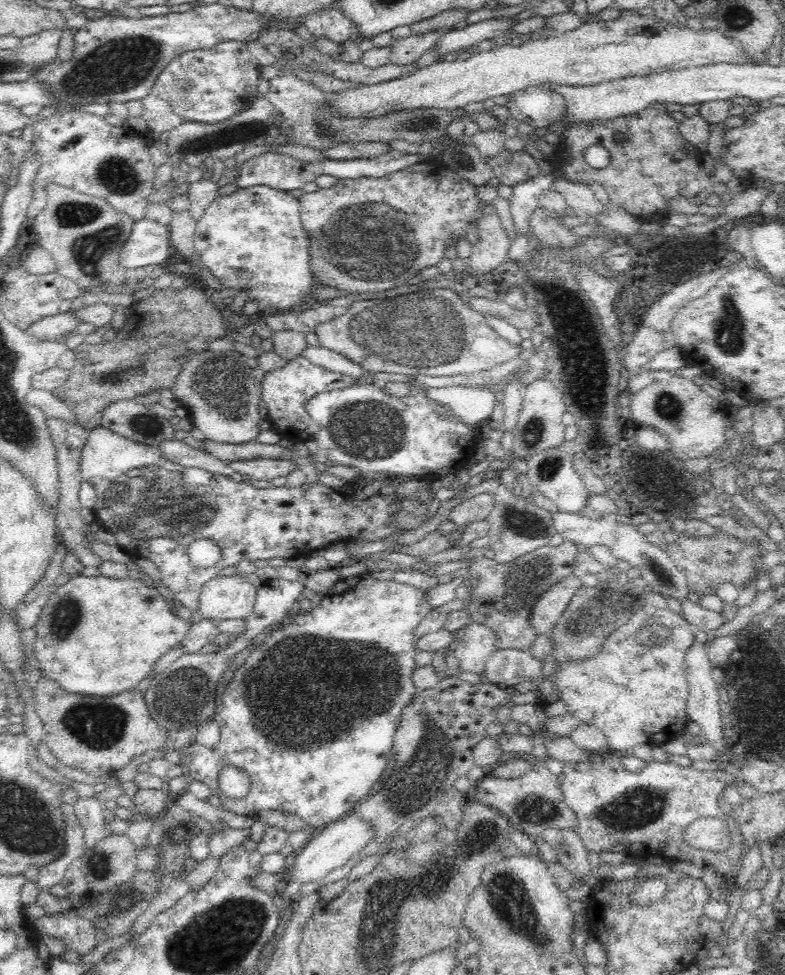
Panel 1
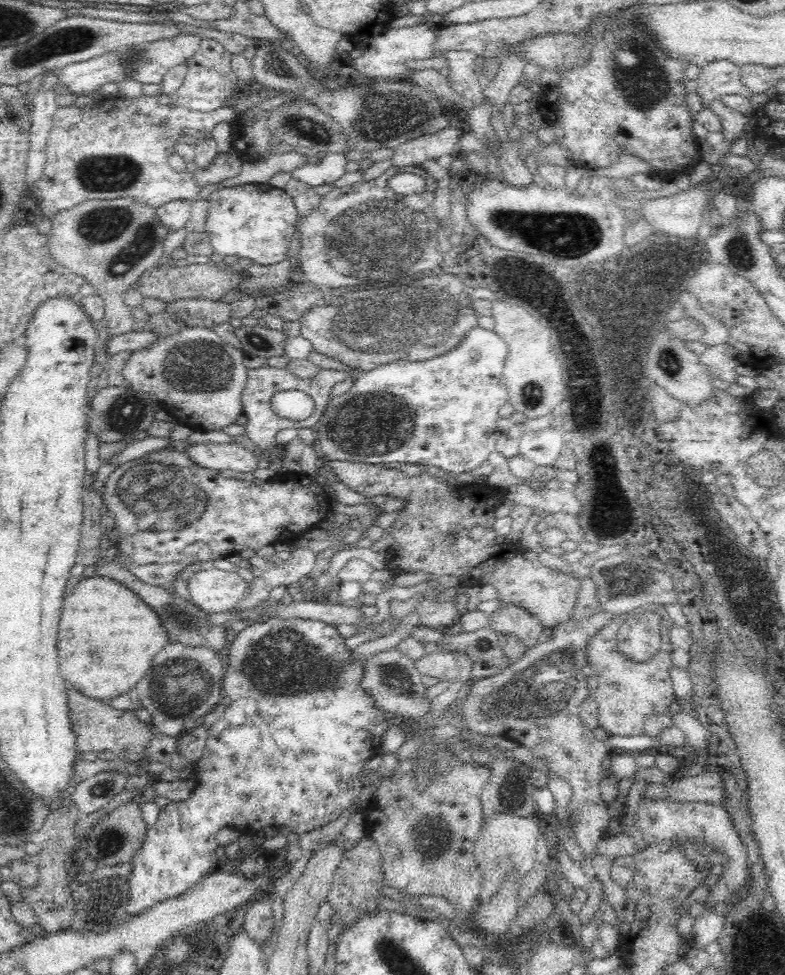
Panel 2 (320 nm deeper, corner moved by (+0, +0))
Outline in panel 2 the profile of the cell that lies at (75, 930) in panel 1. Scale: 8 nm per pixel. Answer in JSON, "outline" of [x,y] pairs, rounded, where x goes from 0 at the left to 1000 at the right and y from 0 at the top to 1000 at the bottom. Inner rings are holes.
{"outline":[[[82,811],[76,822],[78,828],[61,836],[55,846],[59,863],[55,865],[48,879],[52,894],[50,907],[46,910],[24,910],[28,924],[33,924],[43,933],[48,948],[57,956],[74,956],[74,954],[89,952],[96,935],[96,925],[88,911],[84,890],[80,887],[83,879],[99,866],[96,859],[96,847],[102,839],[102,834],[99,828],[93,824],[90,813]]]}

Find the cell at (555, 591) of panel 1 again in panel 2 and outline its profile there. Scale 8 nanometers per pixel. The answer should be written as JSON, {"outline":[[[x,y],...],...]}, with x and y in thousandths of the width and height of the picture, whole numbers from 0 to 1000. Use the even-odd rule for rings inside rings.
{"outline":[[[642,619],[641,623],[624,630],[623,635],[625,645],[632,650],[639,652],[652,650],[673,666],[685,661],[685,653],[693,644],[683,633],[654,619]]]}

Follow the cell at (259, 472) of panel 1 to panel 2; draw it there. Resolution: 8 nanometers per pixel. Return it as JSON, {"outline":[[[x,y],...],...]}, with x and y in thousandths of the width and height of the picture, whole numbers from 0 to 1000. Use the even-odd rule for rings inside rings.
{"outline":[[[242,452],[233,464],[248,477],[278,484],[294,482],[321,486],[329,476],[324,465],[302,453],[278,455],[268,452]]]}

